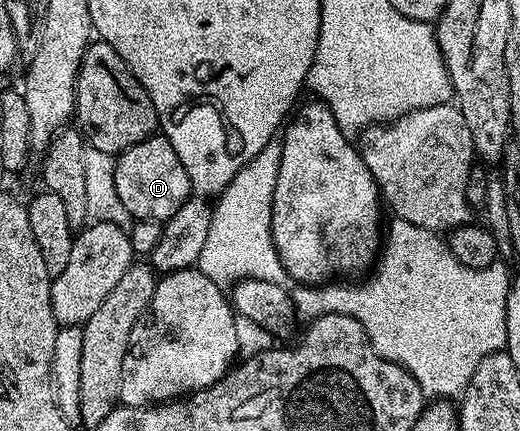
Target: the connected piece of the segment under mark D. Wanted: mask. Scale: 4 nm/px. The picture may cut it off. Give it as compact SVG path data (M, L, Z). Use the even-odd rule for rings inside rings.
M161 134L149 136L144 142L136 142L136 146L117 153L114 177L122 211L134 220L168 221L192 195L188 170L184 170L180 154L172 150L172 142Z

